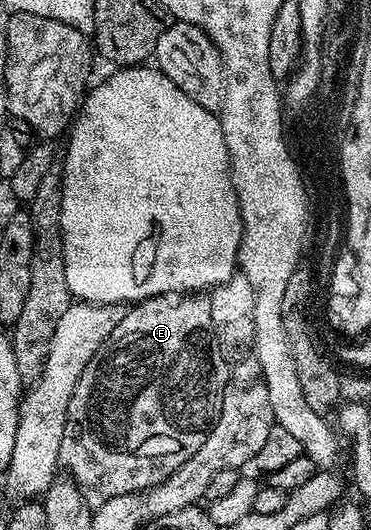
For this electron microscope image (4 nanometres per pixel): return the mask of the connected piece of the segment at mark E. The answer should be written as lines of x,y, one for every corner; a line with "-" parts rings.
196,294
191,298
173,298
172,296
155,296
149,300
141,300
129,307
124,313
122,322
114,326
110,338
94,354
94,358
86,366
78,386
74,390
74,398
70,398
70,410
66,418
66,430
62,430
62,446
60,462
63,471
71,476
84,493
89,505
95,506
103,500
114,498
118,494
145,492
162,481
168,480
182,462
186,462
206,442
209,430
216,423
220,409
224,403
224,388
230,383
230,366
219,353
215,340
214,326
211,322
211,302
204,294

